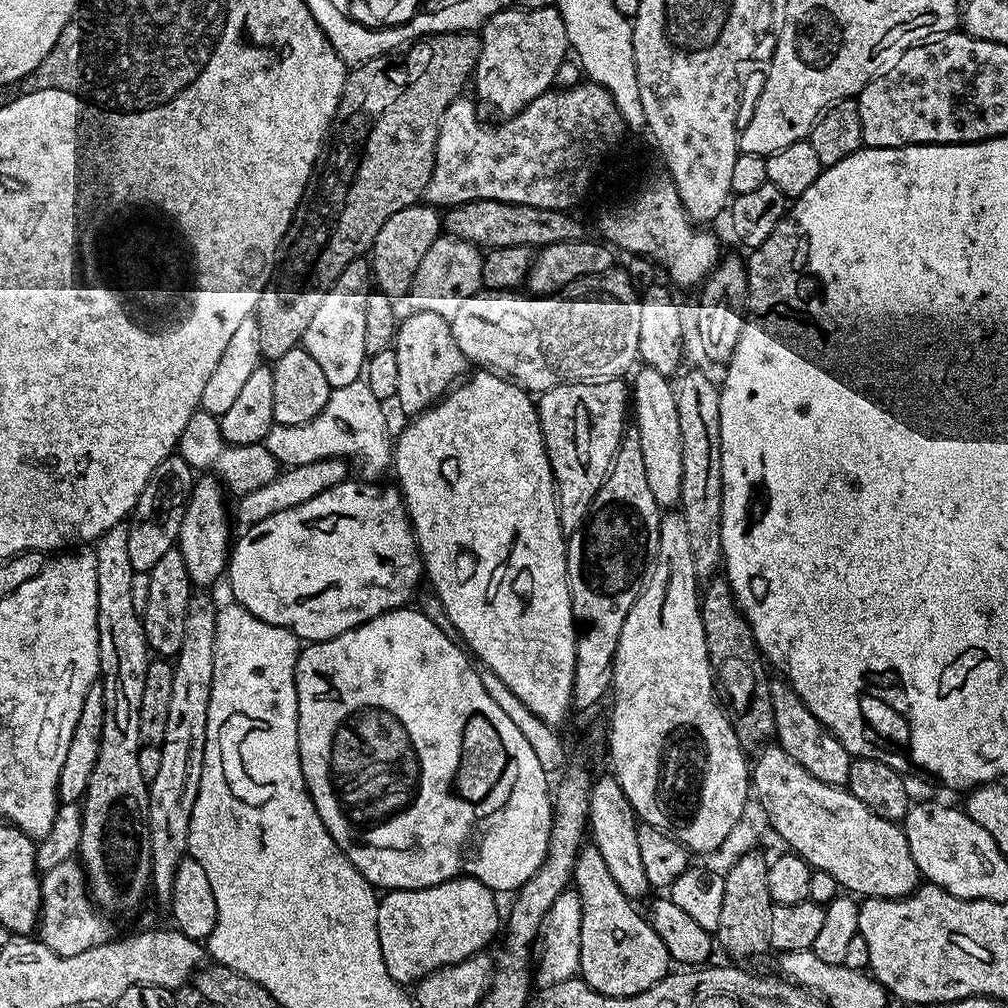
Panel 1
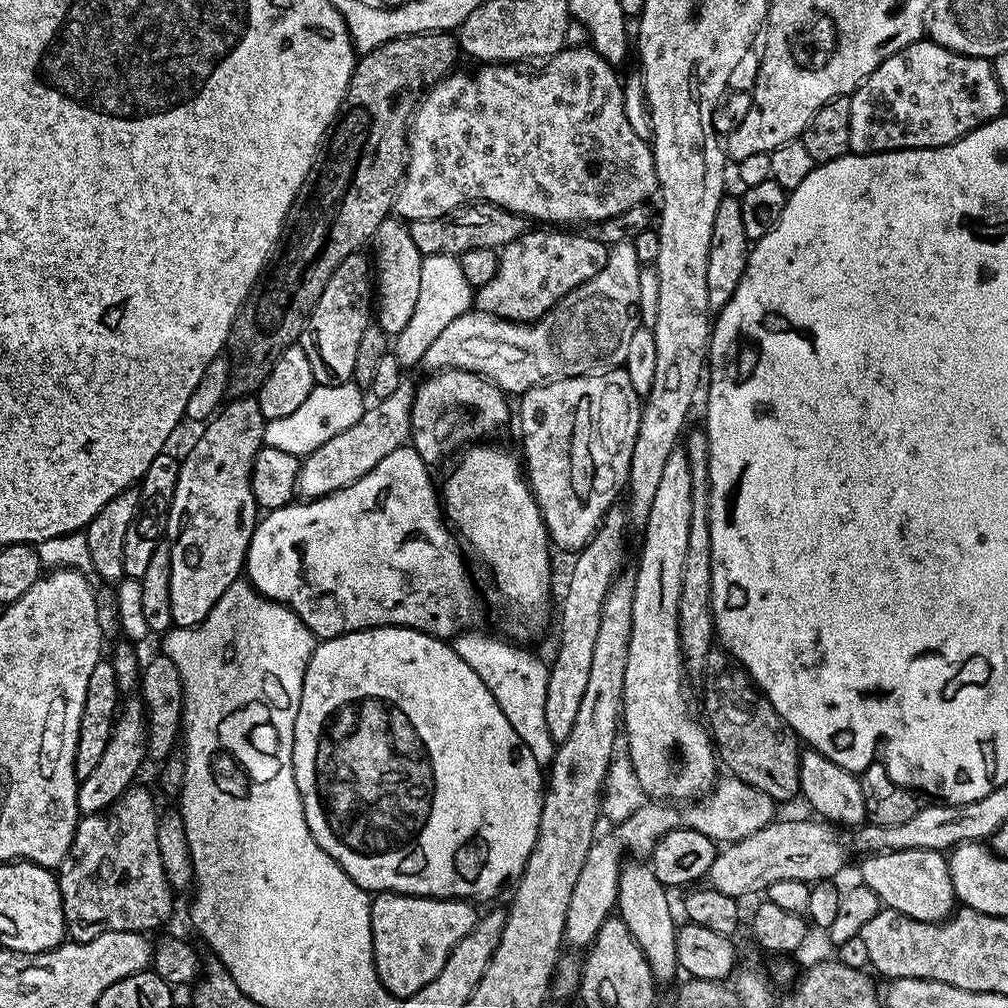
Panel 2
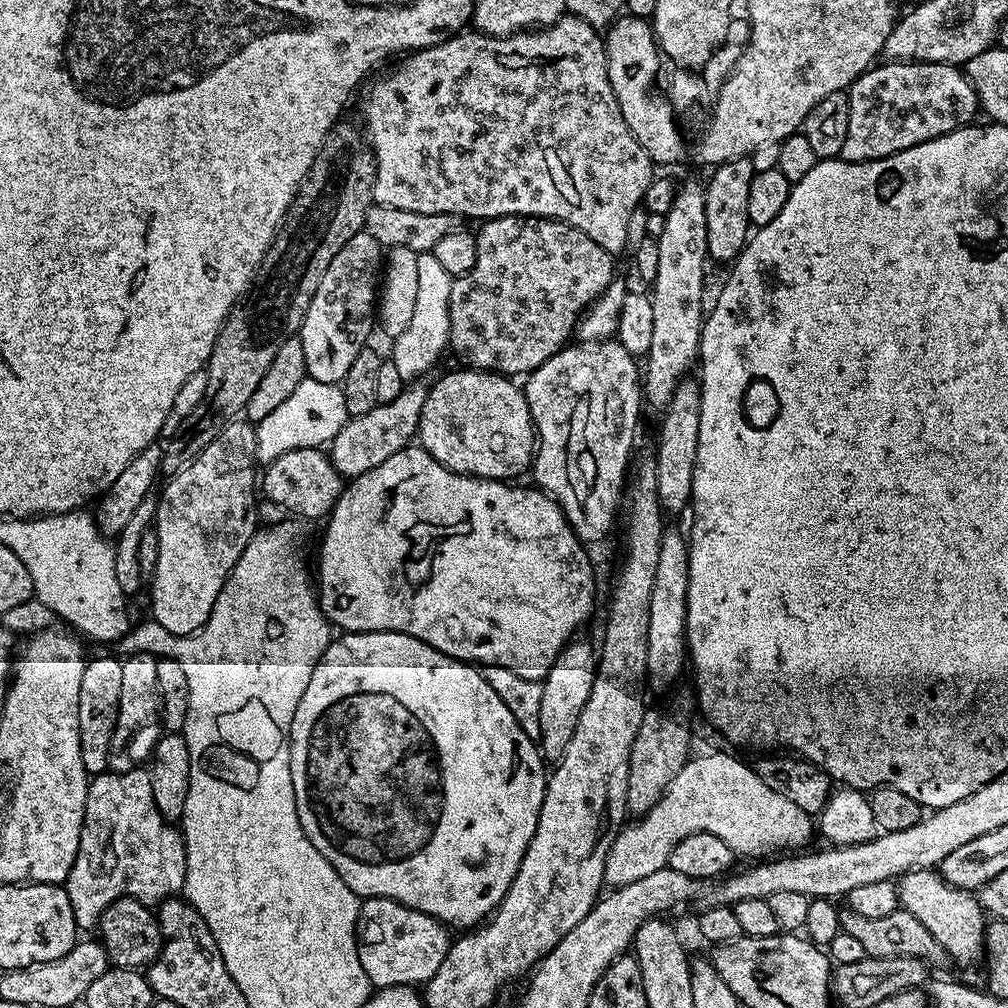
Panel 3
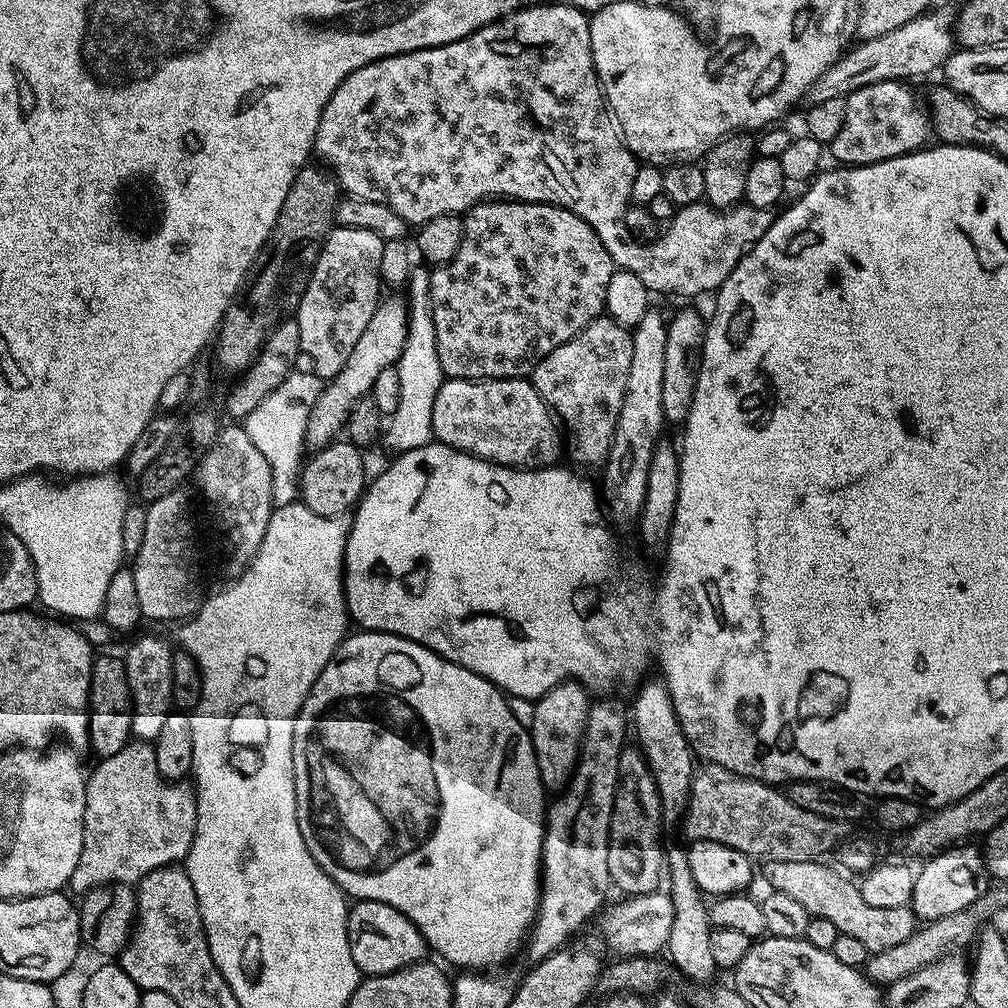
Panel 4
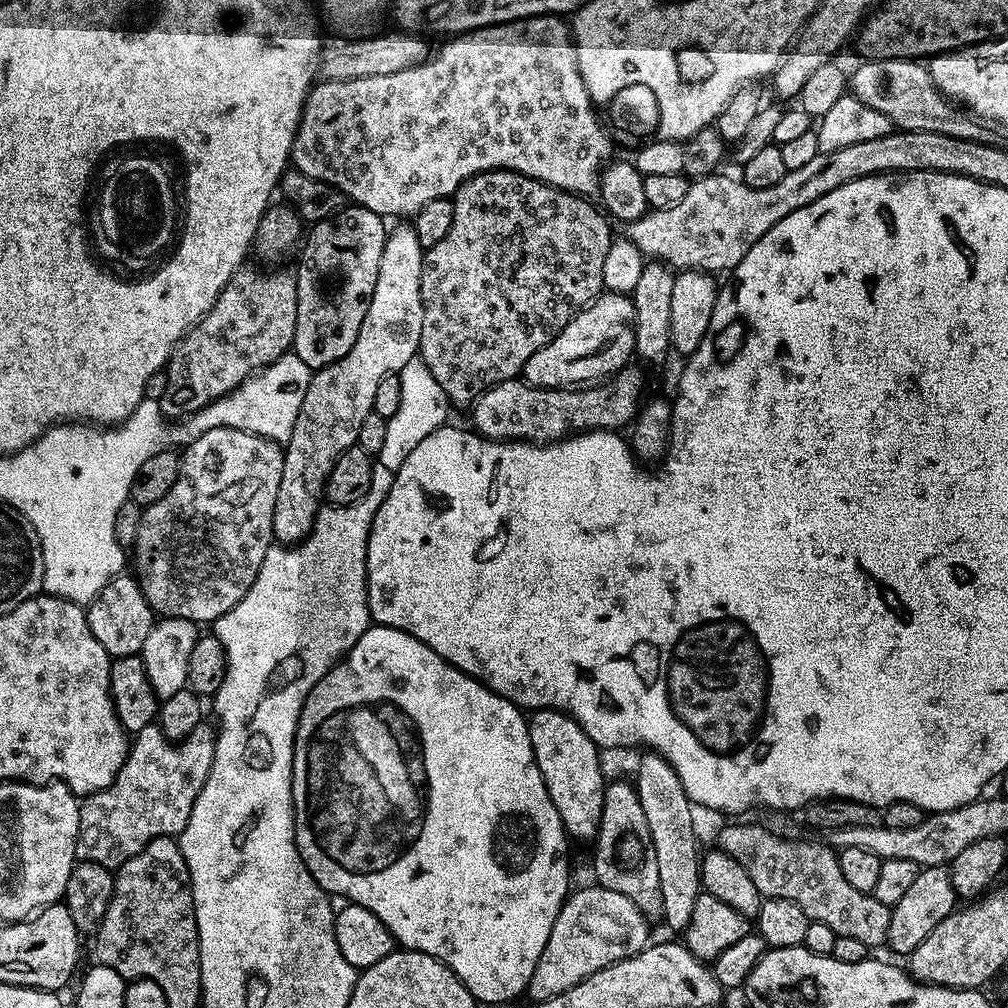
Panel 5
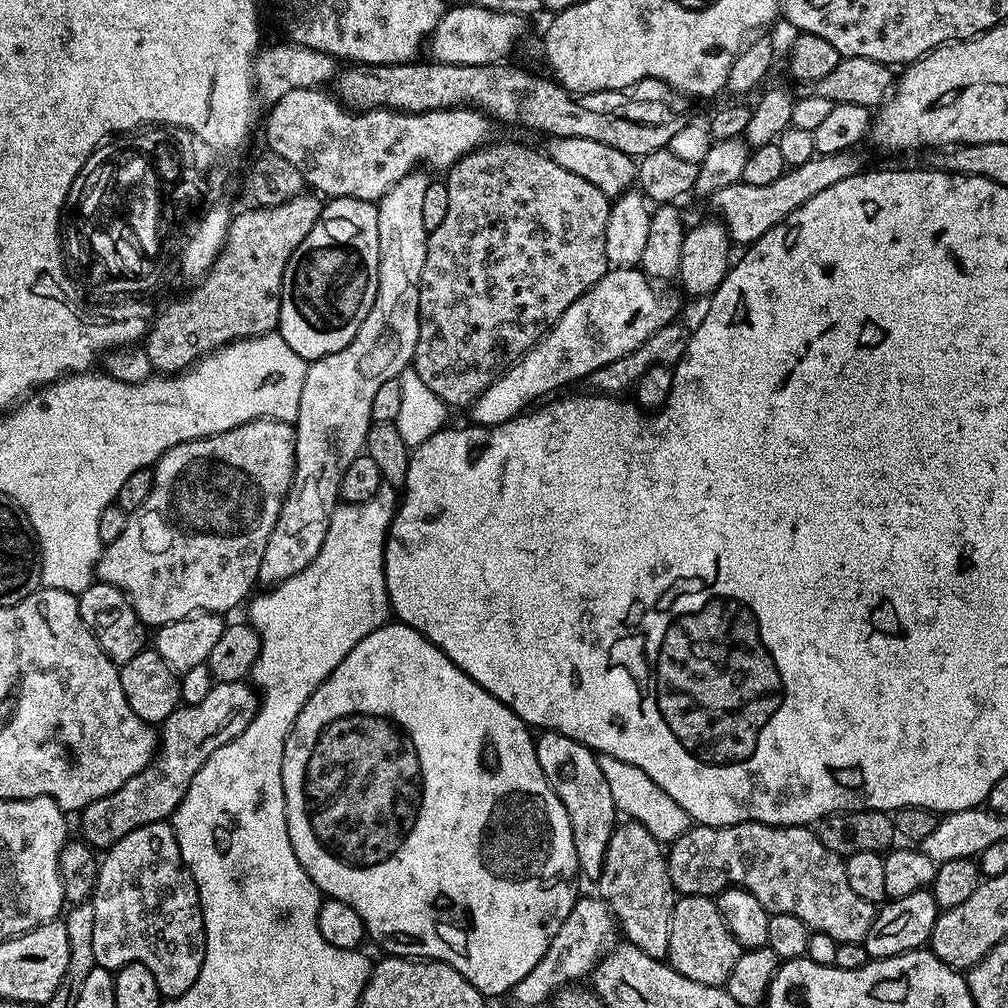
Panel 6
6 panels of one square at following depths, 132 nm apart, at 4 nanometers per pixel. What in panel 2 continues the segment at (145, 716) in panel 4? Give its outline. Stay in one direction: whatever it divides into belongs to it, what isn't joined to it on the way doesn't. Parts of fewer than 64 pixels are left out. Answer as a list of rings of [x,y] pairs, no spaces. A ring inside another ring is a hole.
[[[139,698],[125,699],[116,717],[116,725],[112,727],[110,742],[106,742],[106,754],[98,762],[98,767],[90,774],[90,778],[79,781],[76,789],[78,806],[85,816],[93,816],[95,812],[103,812],[110,807],[123,792],[133,787],[140,767],[146,764],[146,749],[144,747],[144,701]]]

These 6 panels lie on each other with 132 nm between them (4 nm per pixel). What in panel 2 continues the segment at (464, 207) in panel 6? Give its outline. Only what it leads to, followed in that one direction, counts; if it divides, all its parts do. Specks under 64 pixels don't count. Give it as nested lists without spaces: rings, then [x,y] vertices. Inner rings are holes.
[[[526,230],[514,242],[510,242],[505,248],[499,249],[500,261],[496,267],[494,278],[486,282],[486,286],[475,289],[474,304],[479,311],[488,312],[503,320],[515,320],[518,324],[530,324],[539,316],[548,313],[556,303],[570,290],[582,286],[582,282],[590,282],[602,266],[606,266],[609,245],[598,242],[587,234],[575,236],[572,230],[548,230],[552,232],[532,232]]]

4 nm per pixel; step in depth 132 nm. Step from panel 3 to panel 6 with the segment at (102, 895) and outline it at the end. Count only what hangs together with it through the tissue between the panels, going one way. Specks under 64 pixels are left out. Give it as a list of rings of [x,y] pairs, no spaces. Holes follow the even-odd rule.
[[[244,680],[213,683],[210,694],[206,694],[202,702],[173,710],[159,729],[158,751],[152,762],[118,790],[106,798],[98,798],[79,813],[79,835],[84,843],[91,844],[96,850],[107,850],[114,842],[130,834],[130,830],[138,830],[138,826],[167,821],[182,802],[194,774],[202,770],[210,754],[238,738],[238,734],[250,726],[257,711],[257,689]]]

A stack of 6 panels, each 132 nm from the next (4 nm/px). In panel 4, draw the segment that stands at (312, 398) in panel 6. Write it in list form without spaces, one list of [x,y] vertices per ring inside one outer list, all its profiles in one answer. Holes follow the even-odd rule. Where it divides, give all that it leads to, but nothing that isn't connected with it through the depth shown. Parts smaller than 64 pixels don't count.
[[[392,296],[381,299],[374,310],[374,318],[370,318],[366,330],[362,330],[362,338],[358,338],[358,346],[354,346],[350,358],[346,358],[346,366],[331,381],[323,385],[318,402],[312,411],[310,422],[306,426],[305,445],[315,450],[333,443],[345,431],[350,410],[371,393],[374,378],[382,374],[382,370],[393,367],[402,354],[403,344],[407,340],[409,305]]]

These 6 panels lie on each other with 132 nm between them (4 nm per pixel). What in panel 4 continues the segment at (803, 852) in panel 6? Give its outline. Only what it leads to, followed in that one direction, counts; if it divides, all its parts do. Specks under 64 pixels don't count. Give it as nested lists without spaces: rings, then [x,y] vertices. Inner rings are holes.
[[[769,860],[763,868],[768,875],[767,887],[771,891],[781,892],[802,902],[802,906],[806,906],[809,917],[817,916],[834,922],[840,934],[850,934],[850,938],[862,942],[862,946],[866,946],[869,954],[890,950],[890,946],[898,946],[898,942],[910,938],[910,934],[914,934],[917,930],[918,921],[911,907],[893,906],[890,910],[882,910],[879,906],[866,906],[860,893],[859,883],[841,874],[835,867],[827,868],[820,860],[810,862]]]

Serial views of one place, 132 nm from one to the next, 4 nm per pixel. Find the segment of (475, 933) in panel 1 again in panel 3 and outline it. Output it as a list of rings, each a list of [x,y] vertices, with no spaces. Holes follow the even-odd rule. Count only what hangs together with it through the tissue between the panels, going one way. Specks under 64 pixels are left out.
[[[369,896],[360,905],[360,921],[356,924],[358,962],[362,962],[362,970],[366,970],[373,989],[427,984],[438,966],[442,966],[442,958],[446,958],[452,941],[449,929],[440,921],[397,900]]]

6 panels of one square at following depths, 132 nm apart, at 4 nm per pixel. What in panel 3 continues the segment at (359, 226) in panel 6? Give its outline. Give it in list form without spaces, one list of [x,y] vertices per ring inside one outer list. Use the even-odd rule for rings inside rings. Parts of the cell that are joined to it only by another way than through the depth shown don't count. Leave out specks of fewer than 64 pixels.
[[[367,230],[354,234],[326,266],[314,298],[304,315],[298,333],[302,354],[306,354],[307,379],[339,385],[346,378],[346,370],[354,358],[369,343],[368,335],[374,332],[374,317],[378,307],[378,285],[382,280],[382,249]]]

